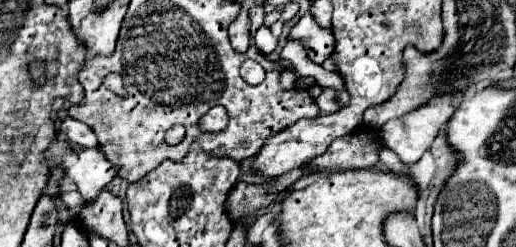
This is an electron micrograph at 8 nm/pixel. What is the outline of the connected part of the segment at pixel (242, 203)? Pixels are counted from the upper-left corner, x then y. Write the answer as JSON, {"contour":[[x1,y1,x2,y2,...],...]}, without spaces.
{"contour":[[304,166,290,170,286,174,280,176,280,182,270,184,247,184,246,182,238,182,228,195,226,202,226,210,230,212,230,216,234,220,240,220,248,214,254,214,258,208,262,206,270,206,276,200,276,194,286,190,294,180,298,180,304,174]]}

